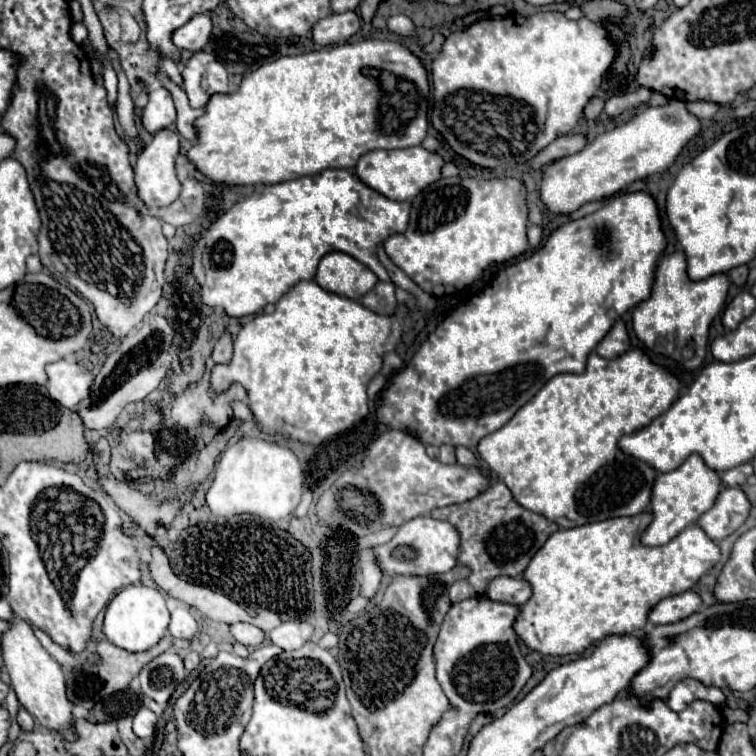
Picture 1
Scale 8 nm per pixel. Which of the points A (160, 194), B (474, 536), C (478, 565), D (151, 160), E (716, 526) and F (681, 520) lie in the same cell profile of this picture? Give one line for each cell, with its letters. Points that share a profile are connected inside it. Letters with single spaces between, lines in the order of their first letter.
A D
B C
E
F

